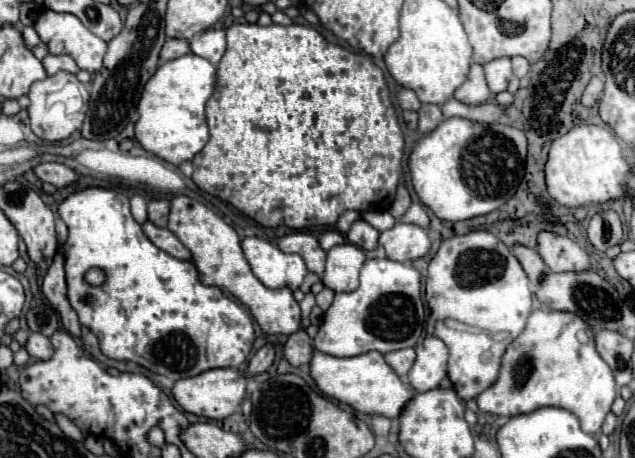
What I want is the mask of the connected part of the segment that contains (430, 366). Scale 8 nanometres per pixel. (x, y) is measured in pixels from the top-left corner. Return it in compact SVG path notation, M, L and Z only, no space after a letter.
M425 337L415 345L417 359L409 371L409 383L419 391L431 391L439 387L447 375L447 347L439 337Z

